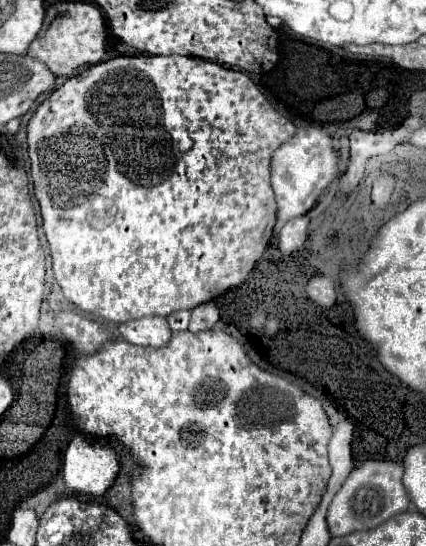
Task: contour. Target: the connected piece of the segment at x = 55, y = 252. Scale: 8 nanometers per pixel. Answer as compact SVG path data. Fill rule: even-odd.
M138 55L114 57L92 65L76 77L70 77L58 87L32 115L28 123L28 155L32 161L34 195L42 213L42 227L48 239L46 247L52 255L51 268L64 297L84 313L102 317L114 323L126 323L146 315L168 317L180 309L192 309L212 301L226 289L232 289L248 277L254 263L262 257L272 239L276 223L276 201L270 187L270 157L294 135L294 123L282 117L270 101L258 91L246 73L220 67L198 57L166 57Z

